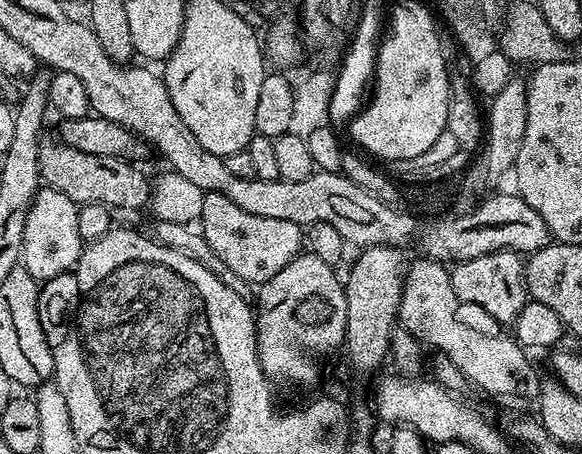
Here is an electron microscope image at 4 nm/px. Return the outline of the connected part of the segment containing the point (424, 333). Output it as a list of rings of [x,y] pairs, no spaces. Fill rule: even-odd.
[[[421,256],[418,259],[418,262],[410,261],[405,271],[405,287],[397,313],[400,329],[419,343],[434,346],[434,351],[445,354],[447,360],[463,372],[470,387],[478,386],[493,398],[509,398],[519,393],[525,386],[521,379],[521,365],[527,354],[517,339],[509,332],[505,332],[502,338],[496,338],[464,322],[461,319],[463,306],[457,300],[449,270],[432,258]]]

